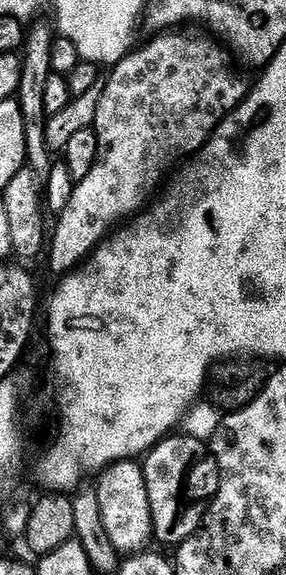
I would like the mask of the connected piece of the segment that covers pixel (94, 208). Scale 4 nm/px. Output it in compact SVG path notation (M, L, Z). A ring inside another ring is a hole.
M184 33L157 34L145 47L137 46L130 50L121 63L111 68L109 75L112 76L108 83L106 79L103 84L104 92L98 101L94 124L98 137L98 161L94 161L94 169L73 186L66 209L58 212L57 219L60 220L56 223L56 232L50 235L46 260L56 277L76 270L113 229L131 220L157 194L156 186L165 182L164 174L201 151L220 122L244 102L250 87L228 67L229 56L215 42L212 44L206 39L191 39L180 34Z

